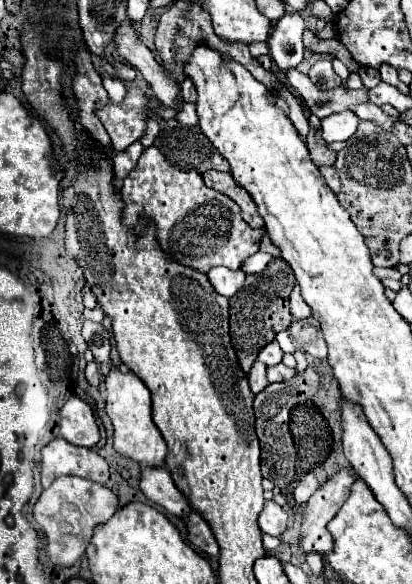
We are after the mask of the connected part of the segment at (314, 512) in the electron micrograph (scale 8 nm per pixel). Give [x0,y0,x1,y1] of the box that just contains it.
[299,471,357,555]

